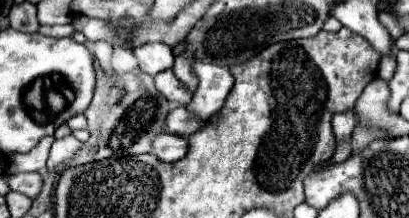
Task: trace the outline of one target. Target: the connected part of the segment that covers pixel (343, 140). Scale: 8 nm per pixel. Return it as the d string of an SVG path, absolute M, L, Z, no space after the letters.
M355 110L341 112L333 118L333 130L335 130L335 138L337 138L337 152L335 152L335 158L331 158L331 162L343 162L351 156L349 136L351 136L355 124L357 124Z

